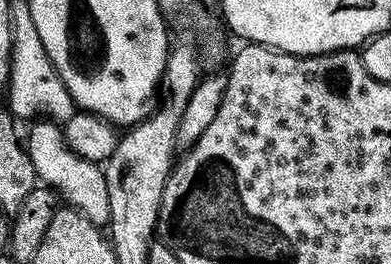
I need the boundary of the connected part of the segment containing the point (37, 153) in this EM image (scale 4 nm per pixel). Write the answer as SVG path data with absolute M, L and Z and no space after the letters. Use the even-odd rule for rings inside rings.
M39 119L34 122L31 134L25 137L25 148L29 159L35 168L36 178L48 189L55 190L60 198L63 197L68 206L89 218L94 225L110 226L109 213L109 183L105 183L104 166L94 161L81 159L65 143L62 128L56 122Z

